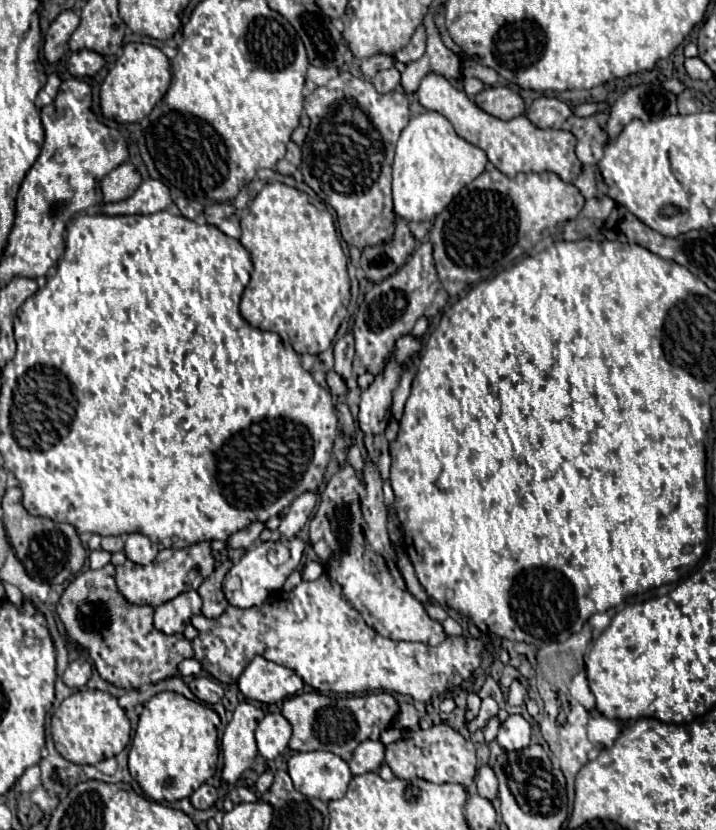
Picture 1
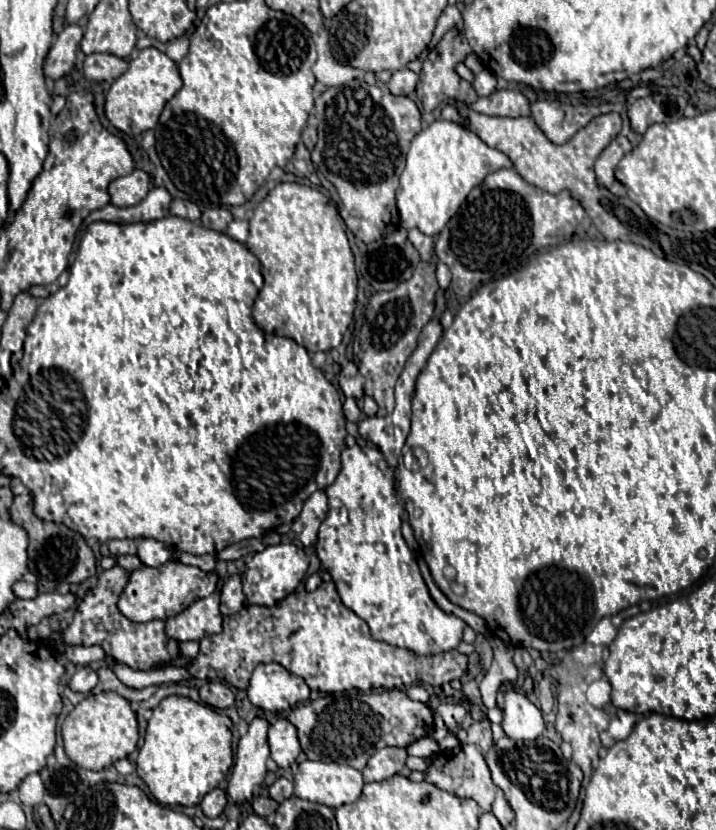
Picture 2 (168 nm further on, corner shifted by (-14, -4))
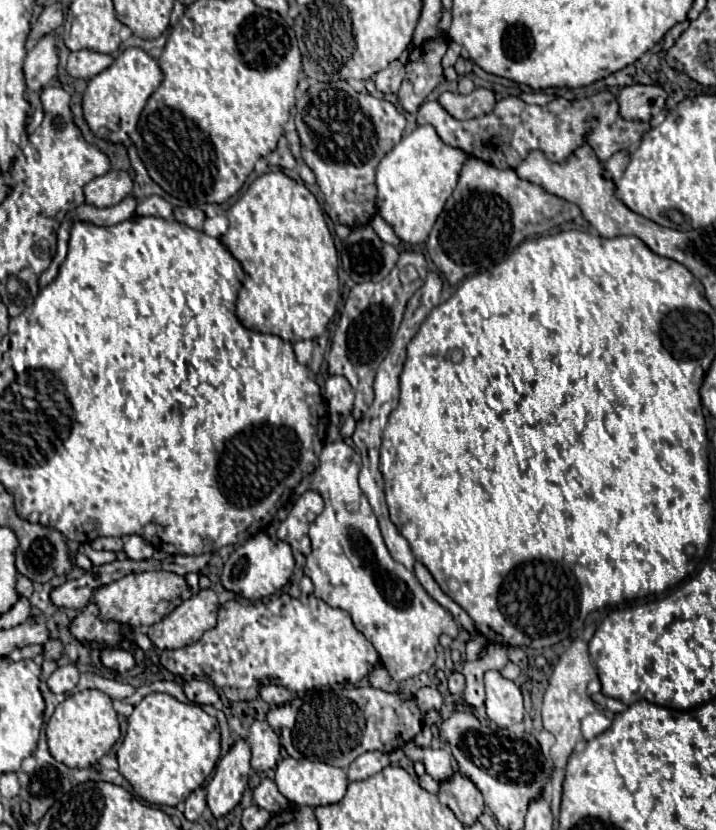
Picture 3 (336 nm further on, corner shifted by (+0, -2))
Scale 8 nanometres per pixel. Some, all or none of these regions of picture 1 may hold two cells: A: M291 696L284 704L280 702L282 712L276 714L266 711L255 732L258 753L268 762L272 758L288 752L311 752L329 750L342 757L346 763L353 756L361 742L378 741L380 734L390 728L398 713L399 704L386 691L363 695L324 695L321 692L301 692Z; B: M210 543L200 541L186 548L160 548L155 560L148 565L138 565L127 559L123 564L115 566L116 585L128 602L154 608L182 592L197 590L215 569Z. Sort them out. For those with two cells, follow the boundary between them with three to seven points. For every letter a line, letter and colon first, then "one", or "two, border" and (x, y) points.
A: two, border (281, 712), (291, 726), (291, 735), (287, 744), (289, 749)
B: one

